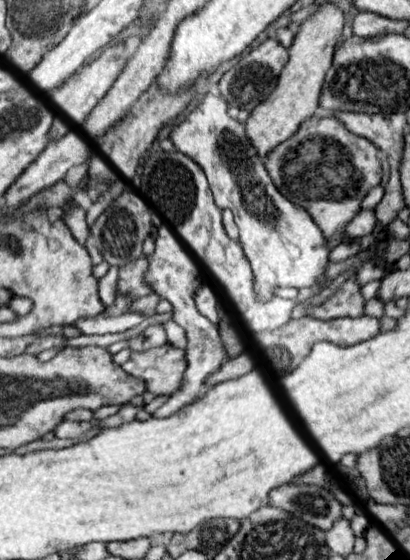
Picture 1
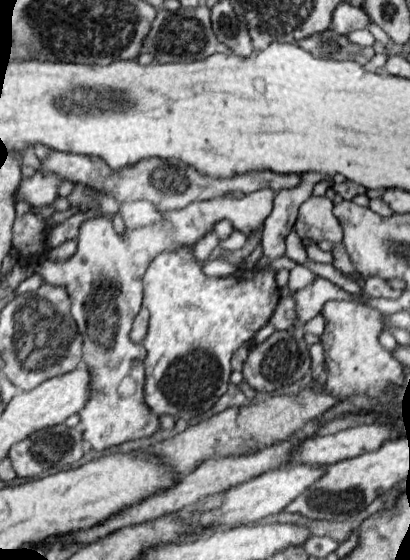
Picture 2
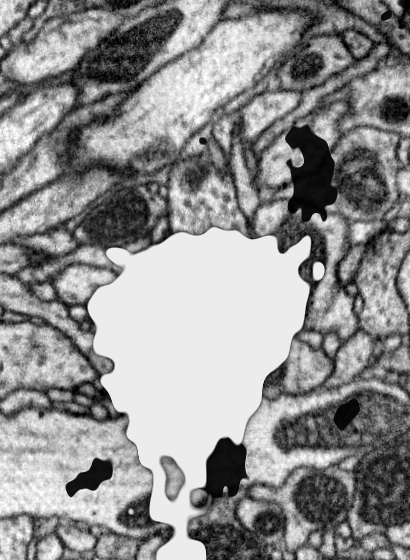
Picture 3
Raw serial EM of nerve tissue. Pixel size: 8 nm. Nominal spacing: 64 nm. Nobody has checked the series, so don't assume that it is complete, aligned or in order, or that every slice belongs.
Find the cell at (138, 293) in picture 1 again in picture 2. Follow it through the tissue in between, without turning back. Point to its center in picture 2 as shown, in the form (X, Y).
(282, 317)

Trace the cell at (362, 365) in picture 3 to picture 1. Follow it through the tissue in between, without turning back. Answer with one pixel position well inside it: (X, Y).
(397, 285)

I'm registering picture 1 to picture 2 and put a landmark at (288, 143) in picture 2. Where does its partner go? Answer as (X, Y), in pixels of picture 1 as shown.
(221, 415)

